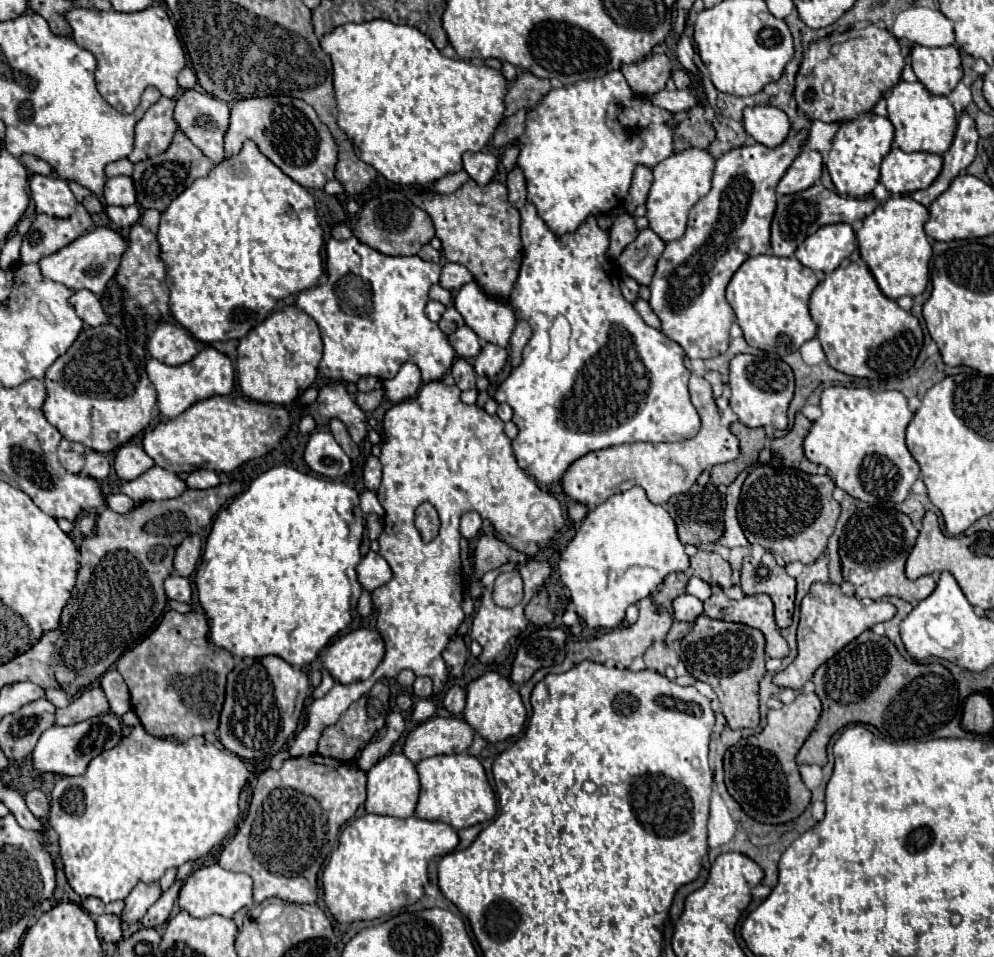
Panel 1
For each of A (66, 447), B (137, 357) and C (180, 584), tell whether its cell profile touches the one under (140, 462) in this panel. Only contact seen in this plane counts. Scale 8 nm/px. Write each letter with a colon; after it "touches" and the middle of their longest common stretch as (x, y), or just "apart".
A: apart
B: touches (122, 444)
C: apart

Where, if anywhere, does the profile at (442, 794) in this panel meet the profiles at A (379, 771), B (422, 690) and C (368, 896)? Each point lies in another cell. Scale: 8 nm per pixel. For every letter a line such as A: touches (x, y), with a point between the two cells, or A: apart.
A: touches (419, 788)
B: apart
C: touches (436, 821)

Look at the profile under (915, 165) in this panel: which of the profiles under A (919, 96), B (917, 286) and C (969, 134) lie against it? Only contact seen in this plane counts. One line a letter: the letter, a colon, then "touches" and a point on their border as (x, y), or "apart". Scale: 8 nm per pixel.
A: touches (916, 151)
B: touches (898, 194)
C: touches (934, 178)

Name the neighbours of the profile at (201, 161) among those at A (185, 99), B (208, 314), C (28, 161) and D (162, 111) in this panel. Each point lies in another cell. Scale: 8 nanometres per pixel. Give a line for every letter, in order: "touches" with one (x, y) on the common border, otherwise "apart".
A: touches (197, 146)
B: touches (187, 187)
C: apart
D: touches (158, 153)

